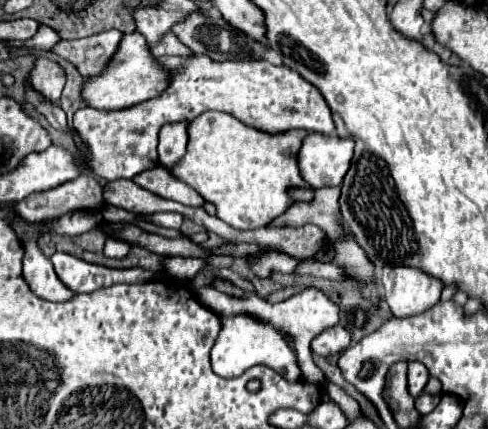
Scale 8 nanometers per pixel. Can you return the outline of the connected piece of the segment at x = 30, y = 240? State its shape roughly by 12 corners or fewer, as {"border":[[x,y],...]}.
{"border":[[24,234],[24,280],[46,300],[74,296],[56,276],[52,262]]}

